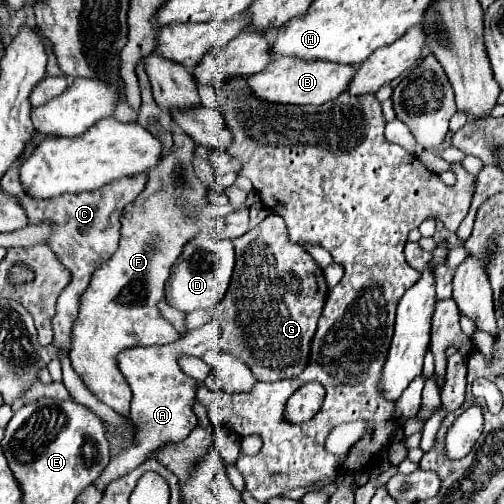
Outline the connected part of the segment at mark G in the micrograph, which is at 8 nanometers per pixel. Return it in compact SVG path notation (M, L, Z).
M269 214L255 230L239 236L233 244L237 254L235 274L223 302L217 304L217 316L223 328L219 346L223 352L235 354L239 360L247 362L257 380L275 382L283 378L297 378L309 364L311 340L327 298L323 270L299 244L289 240L285 220L279 214Z

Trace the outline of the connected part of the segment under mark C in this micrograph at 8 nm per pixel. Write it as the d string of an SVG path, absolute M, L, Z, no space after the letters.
M15 162L15 166L3 176L1 188L7 194L17 198L17 202L27 214L29 224L43 224L43 222L51 224L51 236L47 240L47 246L55 252L57 260L71 272L71 282L67 284L67 288L63 288L63 294L59 294L57 298L57 314L53 318L53 342L51 342L55 350L69 352L71 330L79 312L79 298L87 290L87 282L91 280L91 274L97 270L97 266L117 250L121 212L129 202L133 202L141 194L141 190L145 188L147 176L135 174L135 176L113 180L99 190L91 190L83 194L63 194L59 198L51 198L43 202L43 200L27 198L27 194L23 194L23 188L19 186L17 170L19 170L19 162Z

